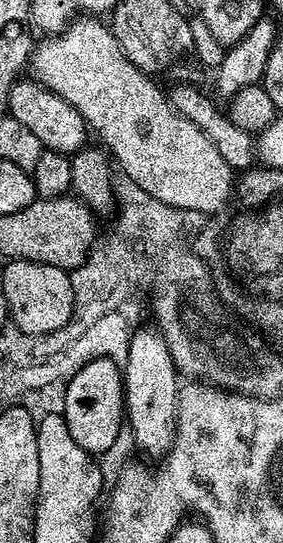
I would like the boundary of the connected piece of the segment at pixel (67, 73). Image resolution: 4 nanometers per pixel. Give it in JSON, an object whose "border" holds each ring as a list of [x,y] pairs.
{"border":[[[80,16],[61,34],[52,34],[42,39],[44,42],[34,47],[33,66],[35,62],[34,81],[61,96],[87,122],[92,131],[99,133],[98,141],[105,147],[112,159],[119,161],[123,169],[122,177],[137,184],[150,196],[155,196],[162,203],[177,209],[192,209],[214,216],[227,201],[232,201],[233,191],[237,186],[236,171],[221,157],[221,152],[193,124],[193,120],[185,120],[181,112],[177,112],[171,99],[158,86],[156,79],[135,65],[121,52],[121,44],[117,44],[115,33],[106,21],[95,16]]]}

